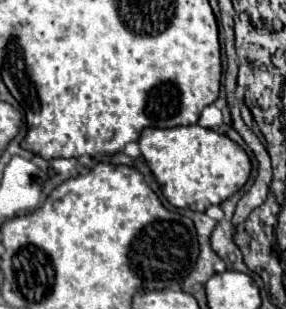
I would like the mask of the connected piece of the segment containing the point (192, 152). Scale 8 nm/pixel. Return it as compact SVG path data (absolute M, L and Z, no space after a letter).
M199 124L177 128L145 128L139 146L169 204L193 212L205 212L209 206L221 204L233 196L245 186L253 168L249 154L237 142Z

